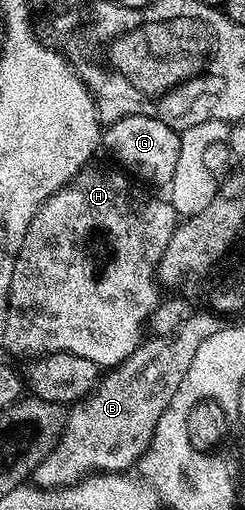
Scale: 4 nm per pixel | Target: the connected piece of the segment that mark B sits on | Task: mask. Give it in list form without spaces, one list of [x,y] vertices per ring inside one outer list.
[[[212,311],[204,312],[194,312],[193,317],[171,334],[153,335],[142,340],[140,347],[122,365],[110,368],[86,397],[73,402],[68,410],[61,438],[36,462],[38,465],[33,469],[32,481],[36,488],[63,489],[84,481],[90,475],[121,473],[129,471],[129,468],[132,470],[138,464],[142,455],[148,451],[160,415],[171,402],[171,395],[175,395],[179,383],[183,383],[183,375],[187,375],[187,367],[191,367],[191,362],[199,352],[199,346],[210,335],[215,335],[215,331],[223,328],[222,318],[218,314]]]

